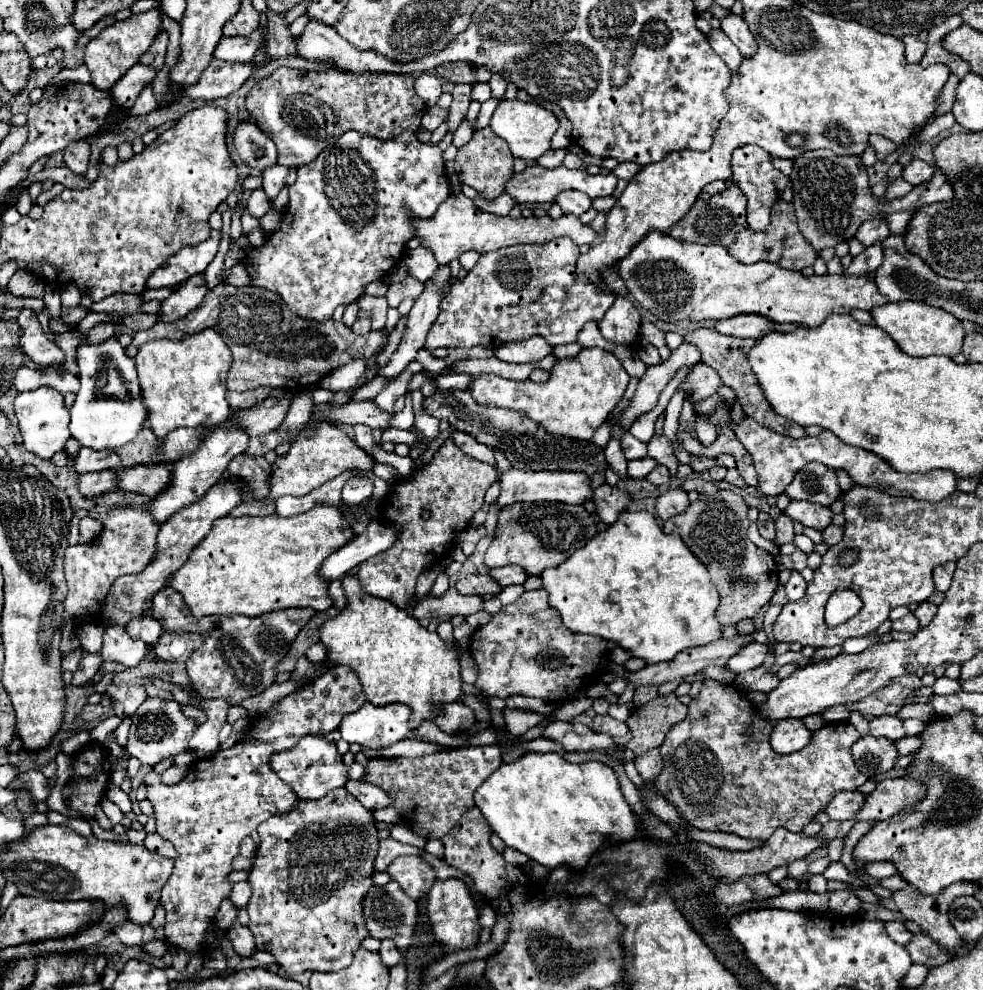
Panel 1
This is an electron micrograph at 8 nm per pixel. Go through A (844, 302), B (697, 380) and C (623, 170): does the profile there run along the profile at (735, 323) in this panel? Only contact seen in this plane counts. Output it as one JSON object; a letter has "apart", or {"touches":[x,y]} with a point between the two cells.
{"A":{"touches":[748,314]},"B":"apart","C":"apart"}

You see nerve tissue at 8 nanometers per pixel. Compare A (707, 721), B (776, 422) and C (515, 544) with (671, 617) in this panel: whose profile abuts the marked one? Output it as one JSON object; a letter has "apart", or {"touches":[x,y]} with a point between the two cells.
{"A":"apart","B":"apart","C":{"touches":[568,556]}}

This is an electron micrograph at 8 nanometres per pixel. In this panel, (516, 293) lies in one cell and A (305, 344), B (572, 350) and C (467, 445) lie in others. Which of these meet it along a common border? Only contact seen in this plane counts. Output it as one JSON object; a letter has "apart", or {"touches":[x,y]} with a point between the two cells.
{"A":"apart","B":{"touches":[565,343]},"C":"apart"}

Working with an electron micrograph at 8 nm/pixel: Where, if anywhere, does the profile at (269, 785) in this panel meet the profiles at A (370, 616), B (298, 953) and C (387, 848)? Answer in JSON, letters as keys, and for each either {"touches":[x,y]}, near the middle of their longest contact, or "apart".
{"A":{"touches":[357,676]},"B":{"touches":[278,814]},"C":"apart"}

